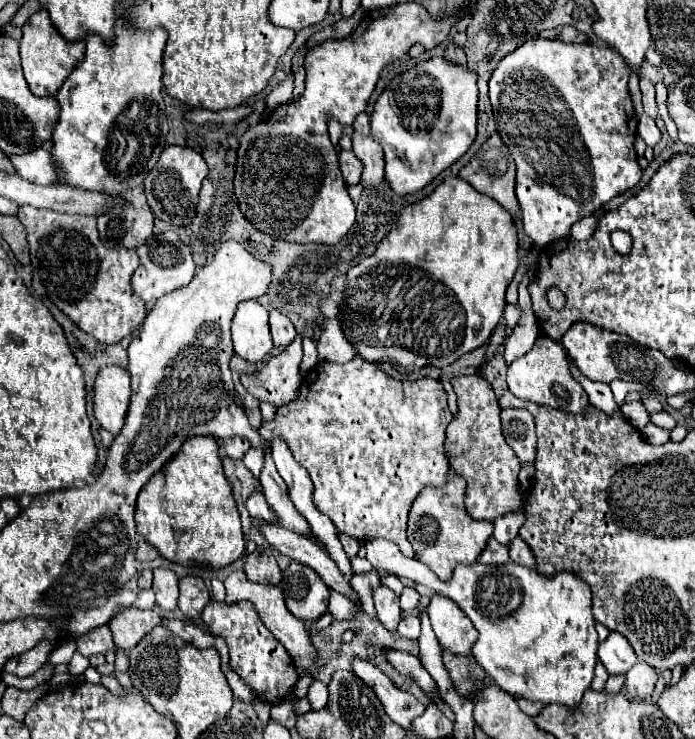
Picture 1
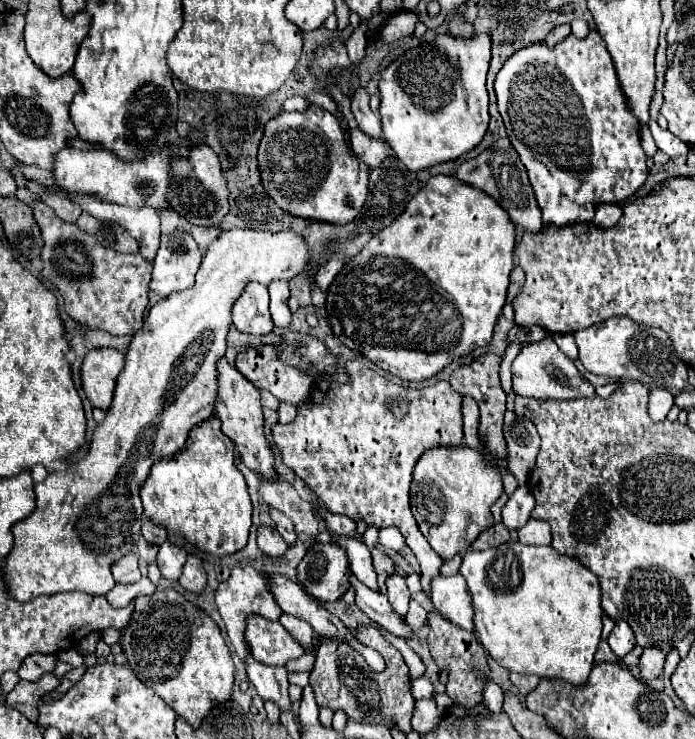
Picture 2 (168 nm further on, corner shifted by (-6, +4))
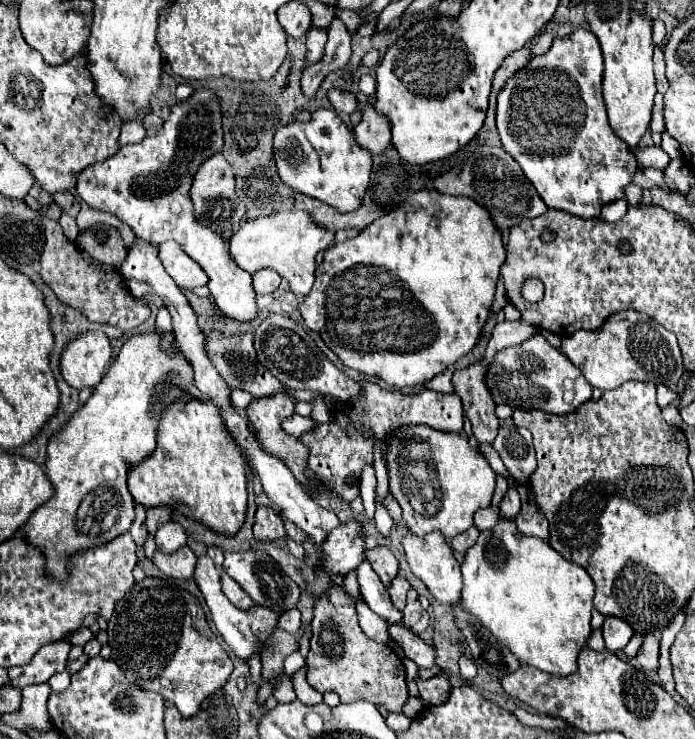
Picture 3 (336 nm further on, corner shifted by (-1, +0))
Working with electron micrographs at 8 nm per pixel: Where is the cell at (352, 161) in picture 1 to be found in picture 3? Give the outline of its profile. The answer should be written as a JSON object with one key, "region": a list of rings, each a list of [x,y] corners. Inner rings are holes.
{"region":[[[373,106],[363,108],[363,118],[353,128],[353,134],[357,146],[371,154],[383,154],[391,144],[389,122],[385,122],[385,118],[381,118]]]}

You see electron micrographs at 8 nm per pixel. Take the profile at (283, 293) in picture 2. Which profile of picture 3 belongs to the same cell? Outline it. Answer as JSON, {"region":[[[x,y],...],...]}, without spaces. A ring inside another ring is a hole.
{"region":[[[259,270],[253,274],[253,286],[257,294],[273,294],[281,284],[281,276],[275,270]]]}

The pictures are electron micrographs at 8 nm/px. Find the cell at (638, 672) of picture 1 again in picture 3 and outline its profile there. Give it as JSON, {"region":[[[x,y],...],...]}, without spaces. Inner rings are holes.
{"region":[[[647,634],[641,650],[637,652],[637,662],[645,670],[655,672],[657,670],[657,660],[659,660],[659,638],[655,634]]]}

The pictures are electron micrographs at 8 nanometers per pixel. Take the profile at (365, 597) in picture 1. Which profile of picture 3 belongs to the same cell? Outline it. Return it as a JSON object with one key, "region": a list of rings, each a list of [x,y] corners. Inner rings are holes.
{"region":[[[373,548],[373,550],[367,550],[367,560],[371,562],[373,570],[377,572],[377,576],[381,578],[381,582],[385,586],[391,584],[391,580],[397,576],[397,570],[399,570],[399,562],[397,558],[393,556],[393,552],[389,548]]]}

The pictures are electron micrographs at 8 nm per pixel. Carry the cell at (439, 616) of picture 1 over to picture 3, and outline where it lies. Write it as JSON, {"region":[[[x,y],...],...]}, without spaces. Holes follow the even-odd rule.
{"region":[[[407,532],[403,538],[403,548],[405,548],[405,556],[407,556],[411,572],[427,586],[431,598],[439,604],[455,606],[461,600],[461,586],[463,586],[461,570],[453,558],[451,546],[445,542],[445,538],[441,538],[441,534],[431,534],[429,538],[417,538],[415,534]]]}

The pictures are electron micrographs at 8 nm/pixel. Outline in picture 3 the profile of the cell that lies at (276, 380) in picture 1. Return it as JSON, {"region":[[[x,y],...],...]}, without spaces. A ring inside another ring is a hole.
{"region":[[[205,332],[209,336],[209,356],[213,358],[213,364],[229,382],[229,388],[233,390],[245,390],[251,392],[255,398],[267,398],[277,392],[287,390],[281,380],[273,378],[257,360],[255,348],[253,348],[253,334],[243,334],[243,336],[223,336],[219,332]]]}

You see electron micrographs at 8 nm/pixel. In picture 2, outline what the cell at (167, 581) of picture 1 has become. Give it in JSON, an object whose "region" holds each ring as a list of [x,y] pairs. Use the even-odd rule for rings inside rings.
{"region":[[[168,540],[164,544],[160,544],[158,566],[160,566],[162,576],[176,582],[180,578],[180,574],[182,574],[182,566],[186,562],[186,556],[188,556],[188,552],[178,544],[172,544]]]}

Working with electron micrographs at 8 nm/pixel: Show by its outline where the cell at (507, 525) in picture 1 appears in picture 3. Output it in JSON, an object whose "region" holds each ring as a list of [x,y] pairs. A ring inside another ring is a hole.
{"region":[[[515,488],[507,490],[503,502],[499,504],[499,510],[501,510],[501,518],[505,520],[515,520],[515,516],[521,512],[521,498]]]}

